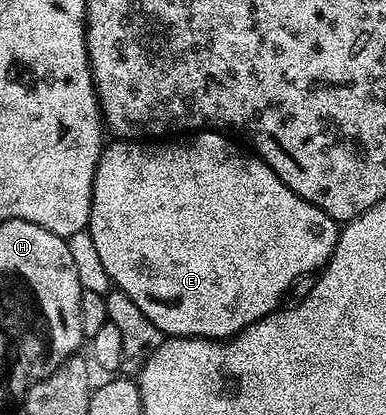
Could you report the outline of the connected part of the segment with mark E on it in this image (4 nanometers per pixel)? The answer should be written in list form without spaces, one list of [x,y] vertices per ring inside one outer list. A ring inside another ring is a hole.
[[[202,130],[194,136],[191,140],[186,140],[183,144],[162,144],[166,142],[143,142],[142,140],[124,140],[121,138],[115,139],[115,144],[107,143],[102,152],[101,162],[98,164],[97,174],[94,177],[94,209],[90,215],[90,223],[88,230],[90,234],[96,236],[96,246],[100,250],[100,256],[108,268],[108,272],[112,279],[116,283],[120,284],[121,288],[136,304],[139,308],[155,325],[160,329],[167,337],[171,336],[205,336],[208,340],[225,340],[231,336],[235,336],[238,332],[243,332],[248,326],[252,326],[257,320],[263,320],[265,316],[270,315],[272,312],[277,312],[282,300],[286,296],[286,291],[297,282],[301,276],[306,276],[309,272],[317,273],[319,270],[325,268],[326,263],[330,261],[331,256],[334,254],[334,247],[338,241],[338,233],[340,231],[339,221],[330,217],[327,212],[320,210],[312,202],[308,202],[304,198],[300,198],[300,194],[296,194],[292,189],[282,181],[279,176],[272,171],[266,161],[257,154],[251,154],[241,143],[233,144],[229,135],[223,134],[217,130]]]

